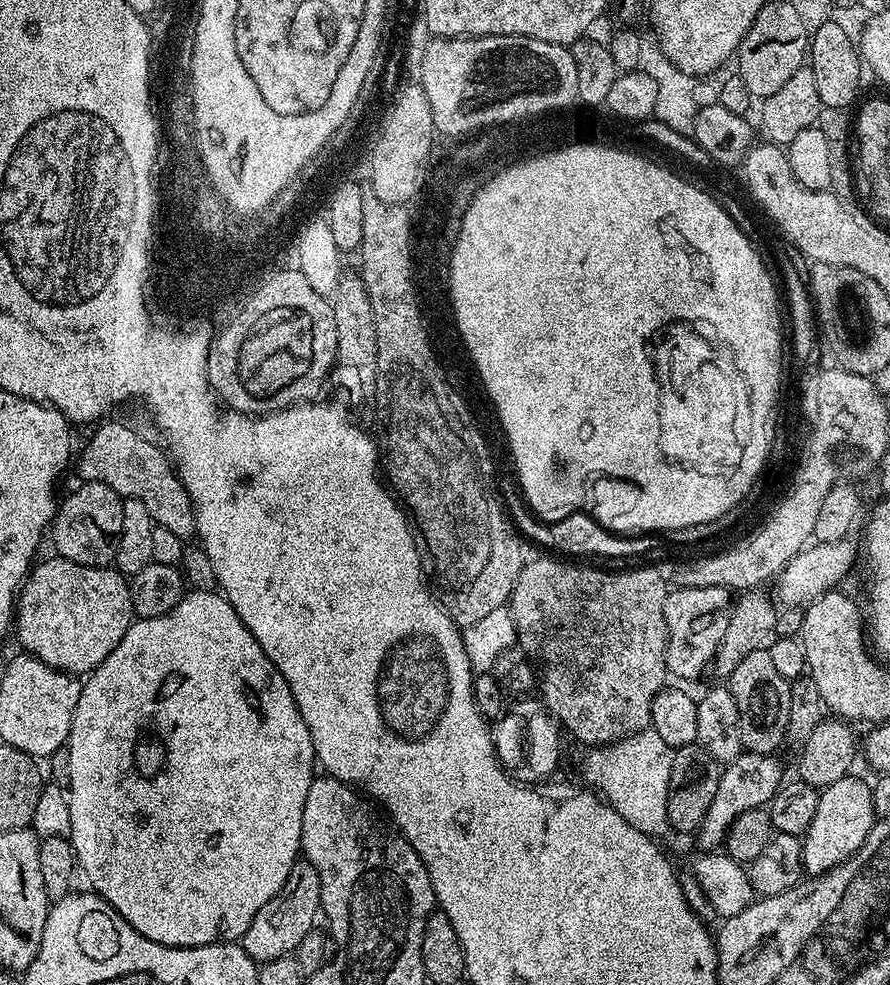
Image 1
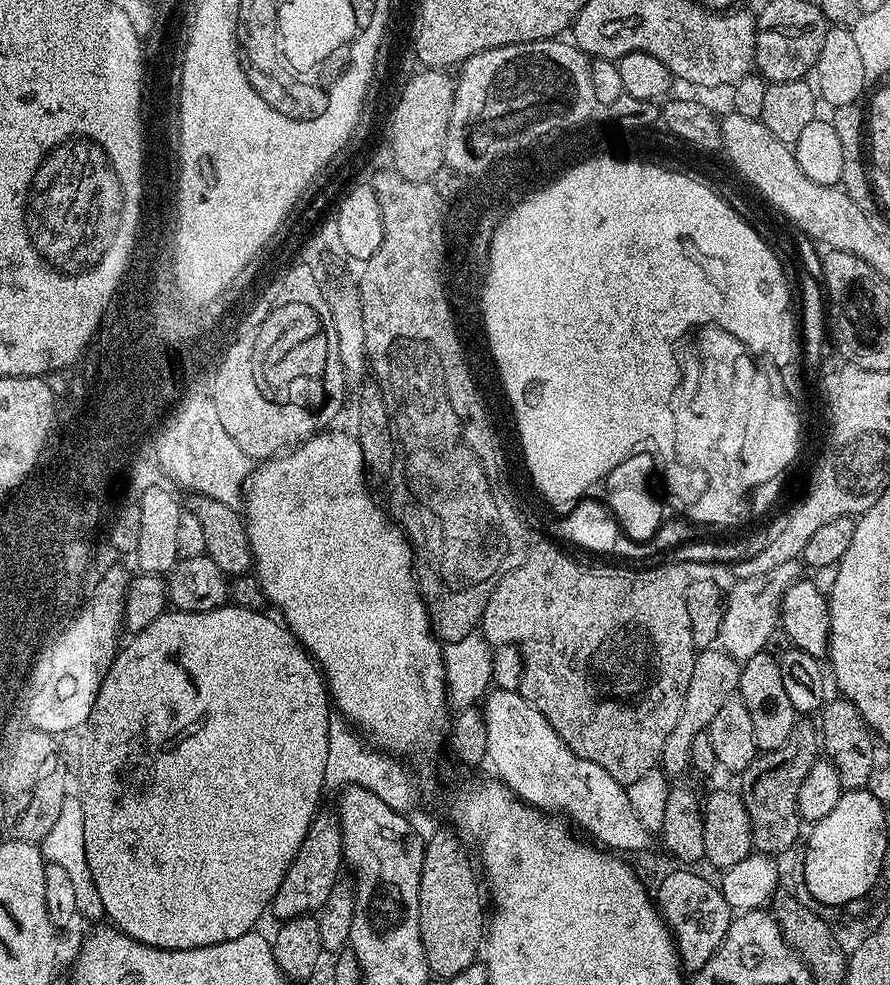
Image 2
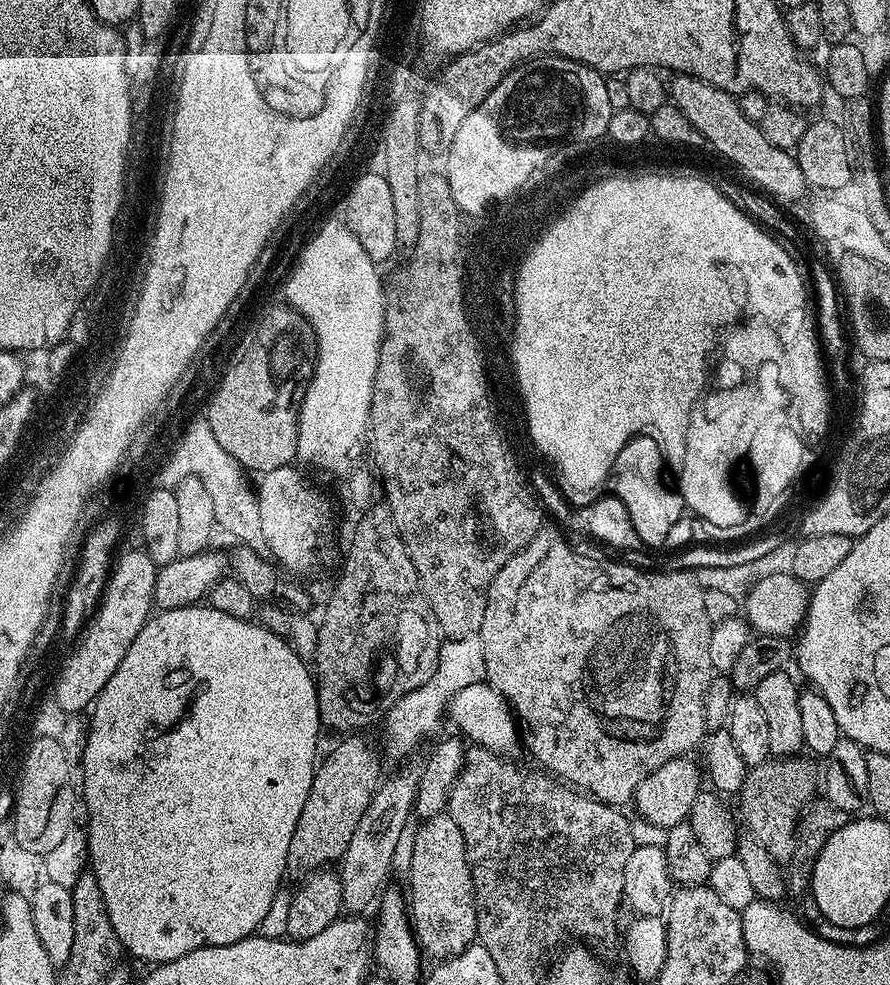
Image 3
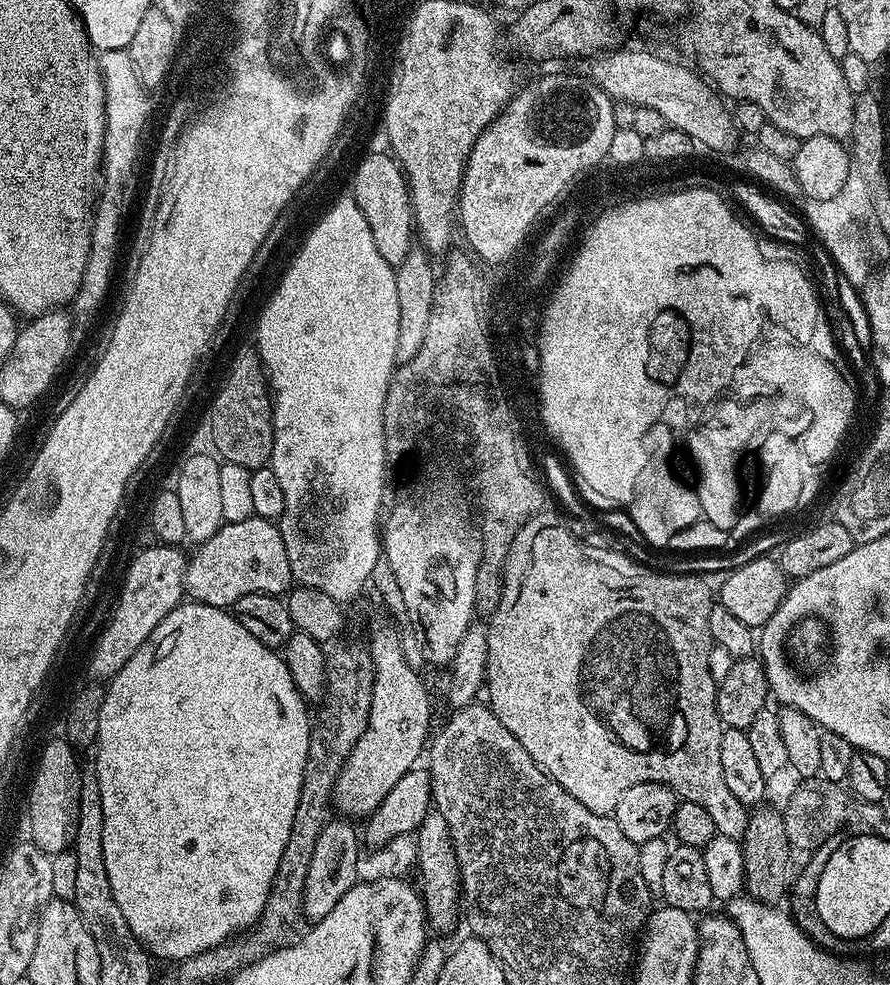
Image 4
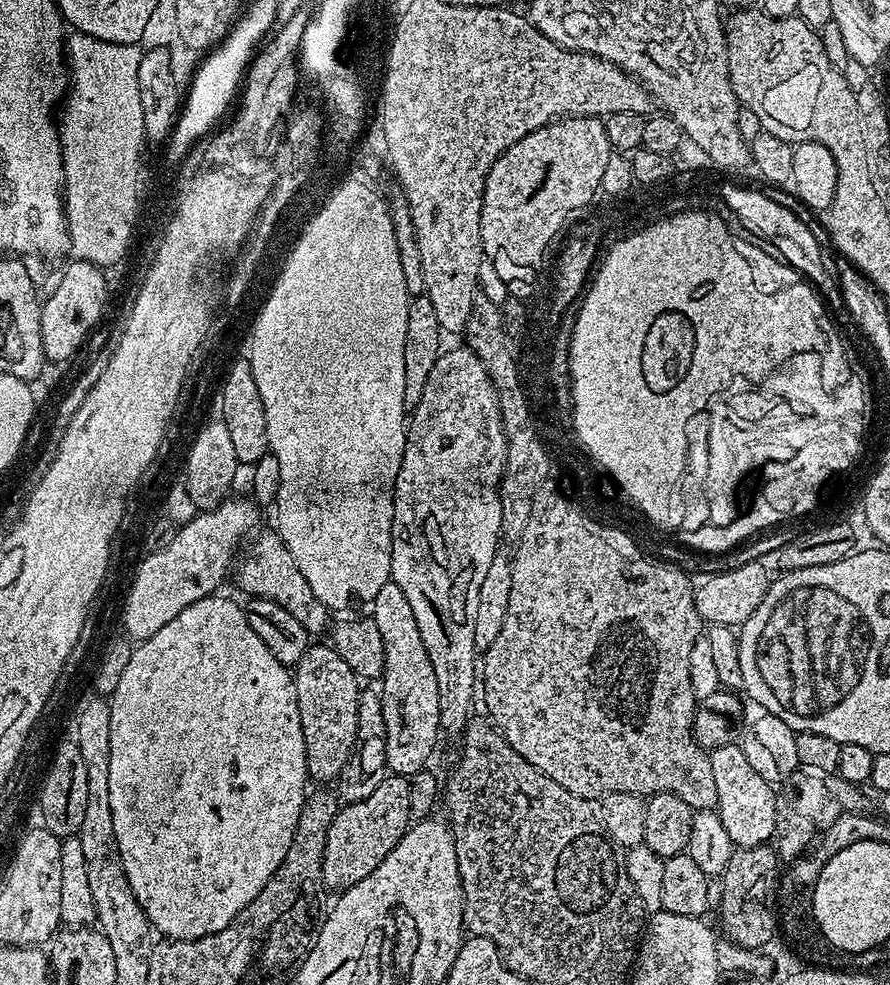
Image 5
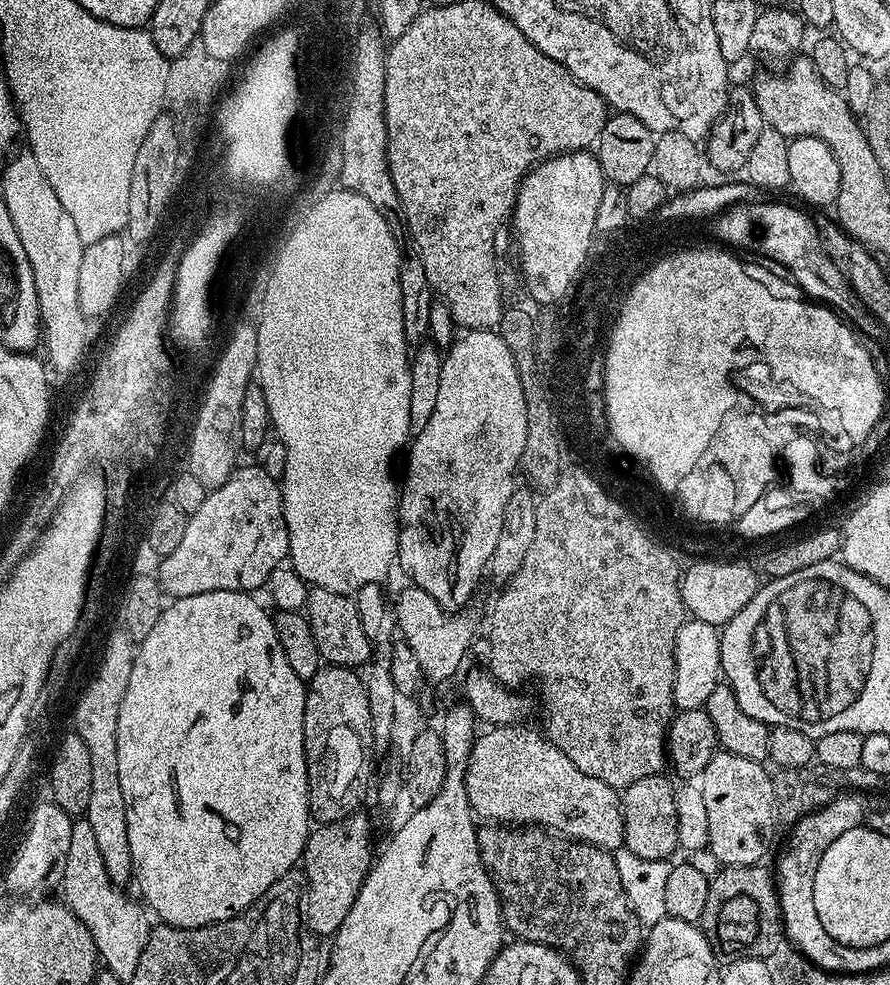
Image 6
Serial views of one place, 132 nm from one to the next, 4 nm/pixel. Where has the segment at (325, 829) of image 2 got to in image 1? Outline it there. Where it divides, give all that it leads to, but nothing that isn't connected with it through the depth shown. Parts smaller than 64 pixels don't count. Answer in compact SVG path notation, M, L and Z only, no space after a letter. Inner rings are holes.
M297 859L286 882L282 882L282 890L278 890L278 894L274 894L258 914L254 914L254 922L250 922L242 938L242 947L250 959L257 962L287 957L295 953L302 938L317 927L316 915L319 917L321 912L318 870L314 870L309 860Z

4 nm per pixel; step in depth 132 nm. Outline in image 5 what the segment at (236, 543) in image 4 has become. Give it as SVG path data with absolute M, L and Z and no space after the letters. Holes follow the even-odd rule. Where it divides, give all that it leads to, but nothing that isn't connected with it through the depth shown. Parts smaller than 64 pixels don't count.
M275 530L259 532L257 531L247 541L248 549L246 549L246 544L242 552L242 559L234 568L234 576L236 572L236 580L244 587L245 597L278 602L278 606L290 610L290 614L294 614L294 618L298 618L298 622L302 622L302 626L309 634L316 634L324 627L325 631L330 624L330 619L328 620L330 609L322 602L318 602L318 598L314 598L314 590L310 590L310 582L306 582L306 578L302 578L302 570L298 570L294 558L290 558L290 550L286 550L279 534Z

